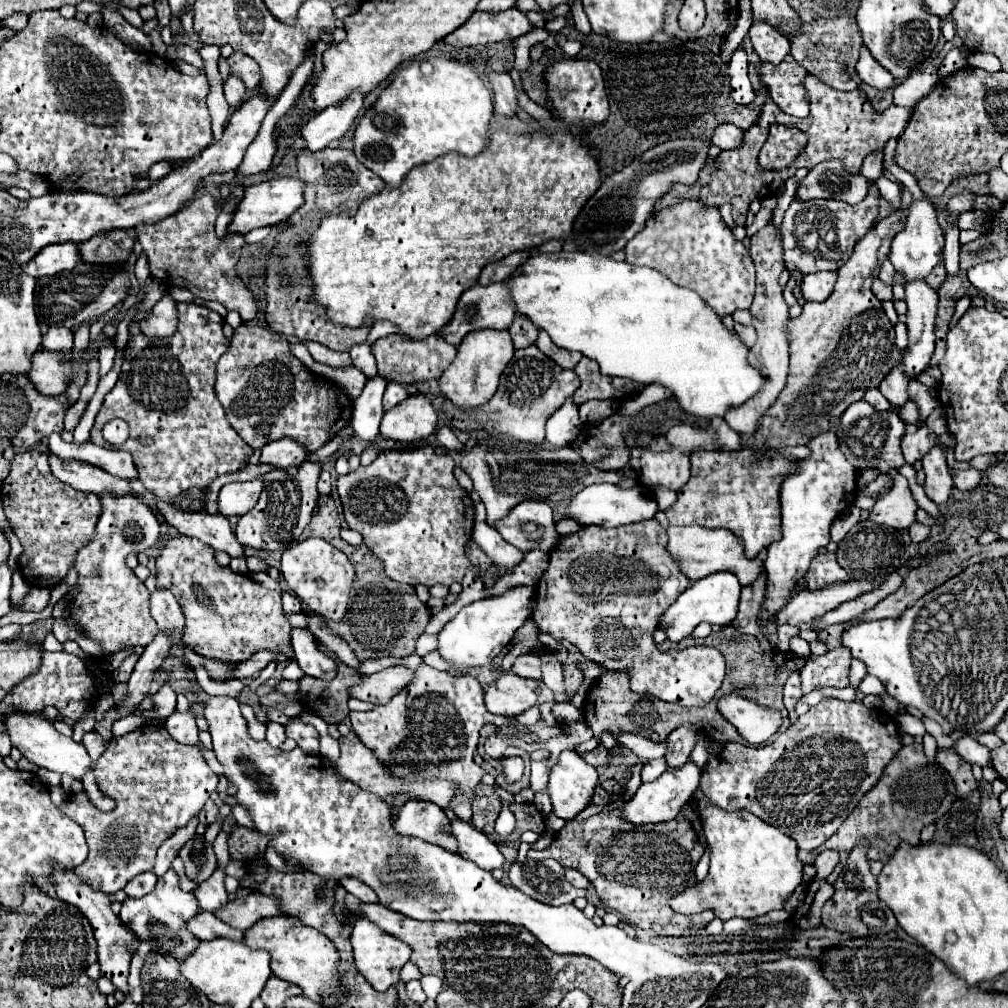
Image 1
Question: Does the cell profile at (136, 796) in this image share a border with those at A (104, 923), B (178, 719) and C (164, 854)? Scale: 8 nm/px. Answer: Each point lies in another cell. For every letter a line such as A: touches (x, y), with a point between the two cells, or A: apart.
A: touches (88, 884)
B: touches (175, 739)
C: touches (168, 838)

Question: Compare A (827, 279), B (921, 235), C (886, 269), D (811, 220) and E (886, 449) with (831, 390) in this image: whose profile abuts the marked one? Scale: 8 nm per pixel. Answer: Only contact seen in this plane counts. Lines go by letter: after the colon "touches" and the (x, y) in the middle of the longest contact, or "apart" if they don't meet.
A: touches (830, 294)
B: touches (901, 229)
C: touches (880, 264)
D: touches (855, 245)
E: touches (849, 405)

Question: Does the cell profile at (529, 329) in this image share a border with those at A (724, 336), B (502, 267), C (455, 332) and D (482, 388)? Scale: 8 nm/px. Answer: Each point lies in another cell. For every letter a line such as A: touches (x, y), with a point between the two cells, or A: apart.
A: touches (529, 319)
B: apart
C: touches (512, 321)
D: touches (511, 339)

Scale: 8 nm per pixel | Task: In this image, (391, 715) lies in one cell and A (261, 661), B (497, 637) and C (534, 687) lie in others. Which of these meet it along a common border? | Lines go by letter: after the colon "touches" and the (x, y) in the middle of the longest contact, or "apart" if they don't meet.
A: apart
B: touches (455, 675)
C: touches (503, 715)

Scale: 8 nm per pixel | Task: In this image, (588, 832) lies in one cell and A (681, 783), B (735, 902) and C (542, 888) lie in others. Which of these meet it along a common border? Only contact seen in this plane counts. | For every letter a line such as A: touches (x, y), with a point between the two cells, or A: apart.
A: touches (677, 813)
B: touches (685, 913)
C: touches (557, 861)

